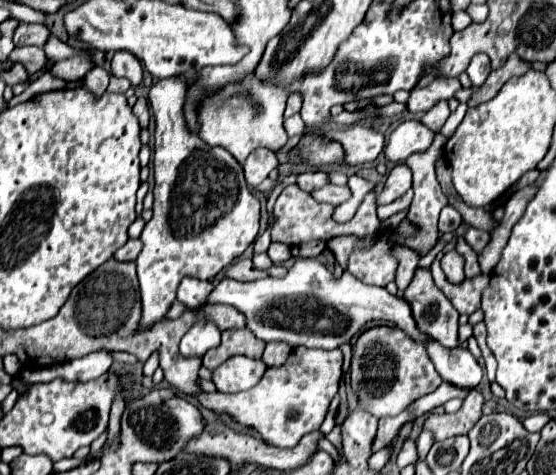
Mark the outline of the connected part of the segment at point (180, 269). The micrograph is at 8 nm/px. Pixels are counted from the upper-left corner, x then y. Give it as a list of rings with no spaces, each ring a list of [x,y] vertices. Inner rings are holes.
[[[177,76],[173,80],[159,80],[157,84],[153,84],[149,100],[156,124],[153,158],[155,186],[153,218],[143,228],[143,250],[135,260],[143,300],[141,326],[151,326],[153,322],[165,318],[165,312],[175,300],[177,286],[185,276],[197,280],[213,280],[225,266],[229,266],[253,244],[259,232],[259,200],[249,192],[243,168],[237,164],[237,160],[233,160],[233,156],[229,156],[229,152],[225,152],[223,148],[207,146],[185,124],[185,76]]]

